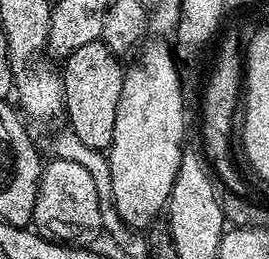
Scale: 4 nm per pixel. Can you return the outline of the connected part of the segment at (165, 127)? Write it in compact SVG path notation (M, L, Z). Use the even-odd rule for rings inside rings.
M148 41L142 47L144 50L139 63L136 66L126 67L121 88L121 100L117 104L113 124L113 140L107 154L107 162L111 166L111 201L115 203L115 210L128 227L139 232L146 231L164 213L185 153L185 147L183 147L183 86L179 83L179 70L175 67L175 58L165 43L150 42Z

